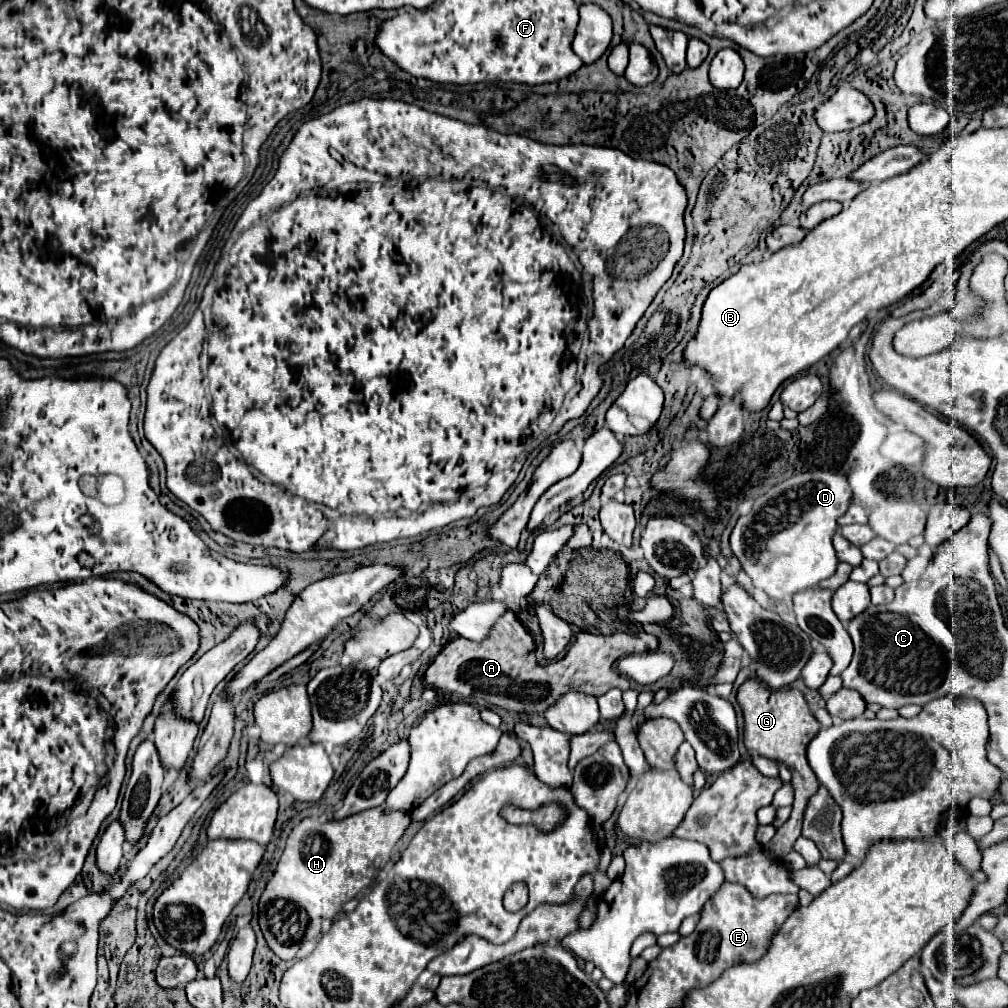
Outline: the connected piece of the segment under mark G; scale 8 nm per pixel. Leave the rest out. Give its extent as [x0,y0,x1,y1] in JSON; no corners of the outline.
[738,680,820,860]

